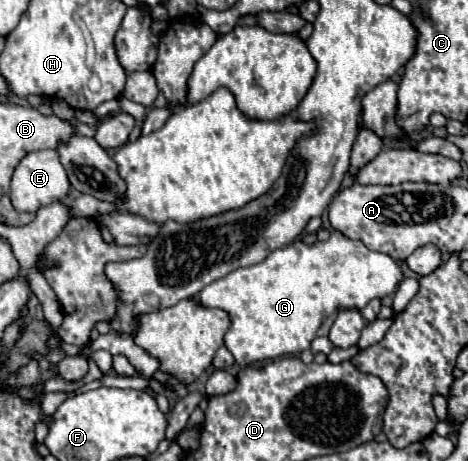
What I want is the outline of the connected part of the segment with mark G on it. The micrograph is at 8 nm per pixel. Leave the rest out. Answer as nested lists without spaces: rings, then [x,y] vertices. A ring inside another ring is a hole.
[[[331,232],[327,242],[315,242],[313,246],[307,246],[301,240],[295,240],[289,246],[273,250],[259,264],[229,272],[225,278],[205,286],[197,294],[197,302],[205,308],[221,308],[229,314],[231,326],[225,334],[225,346],[233,354],[237,366],[245,368],[257,360],[301,354],[311,346],[313,338],[329,334],[339,310],[363,310],[369,300],[393,294],[401,280],[401,268],[391,256],[369,250],[361,240],[351,240],[341,232]]]

